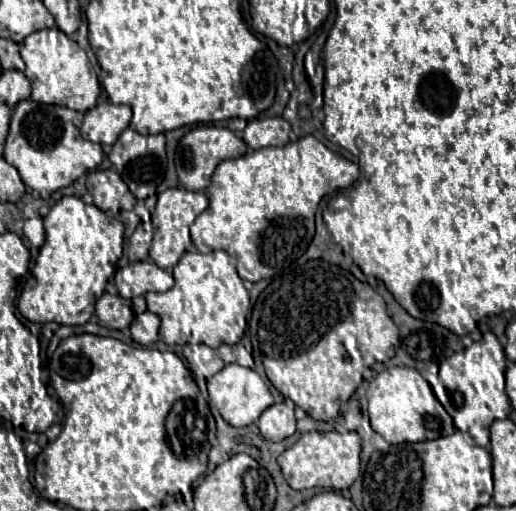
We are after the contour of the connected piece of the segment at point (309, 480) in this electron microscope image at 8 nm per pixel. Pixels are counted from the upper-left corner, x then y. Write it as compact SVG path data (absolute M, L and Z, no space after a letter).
M302 433L302 437L278 457L278 465L292 489L328 487L328 489L348 489L360 475L360 435L358 433Z

